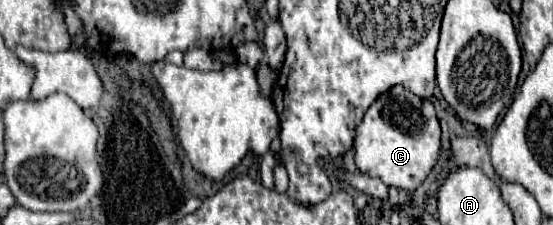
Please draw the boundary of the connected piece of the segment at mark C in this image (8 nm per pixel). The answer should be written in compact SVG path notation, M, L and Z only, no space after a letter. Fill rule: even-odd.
M402 85L380 95L356 127L354 151L358 169L392 187L416 191L434 169L440 149L440 123L432 101L412 95Z

